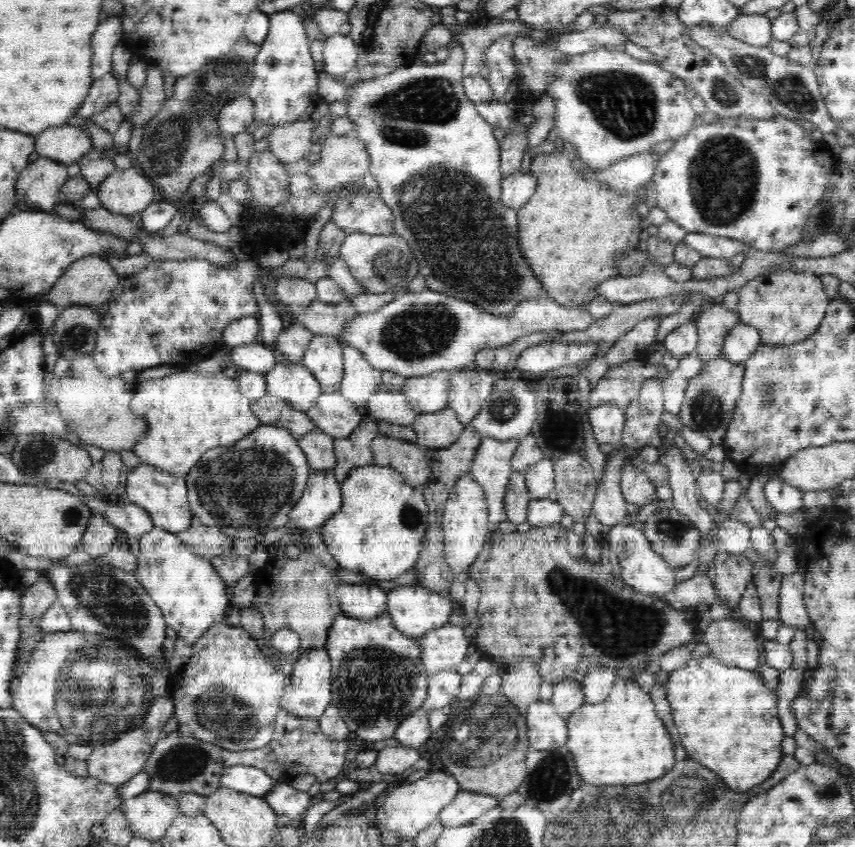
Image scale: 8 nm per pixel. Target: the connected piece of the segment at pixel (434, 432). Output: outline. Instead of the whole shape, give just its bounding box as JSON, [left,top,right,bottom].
[411,408,466,449]

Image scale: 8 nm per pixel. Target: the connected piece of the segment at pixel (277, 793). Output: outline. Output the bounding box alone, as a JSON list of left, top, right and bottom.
[263,782,315,822]

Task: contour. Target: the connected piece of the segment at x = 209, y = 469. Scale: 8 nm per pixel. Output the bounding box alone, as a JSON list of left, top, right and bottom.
[184,424,312,539]

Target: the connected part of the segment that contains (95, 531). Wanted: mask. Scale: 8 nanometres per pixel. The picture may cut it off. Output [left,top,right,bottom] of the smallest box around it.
[79,511,117,557]

